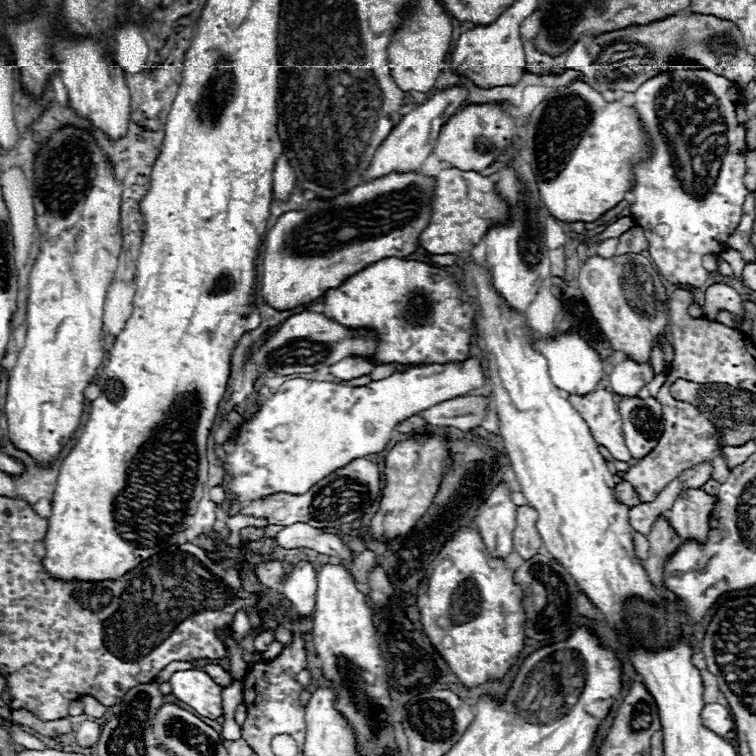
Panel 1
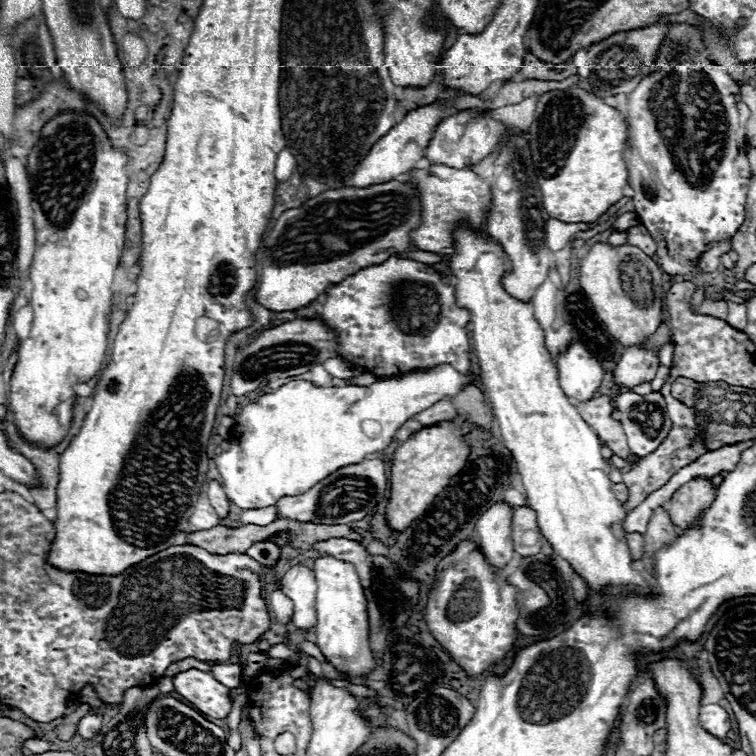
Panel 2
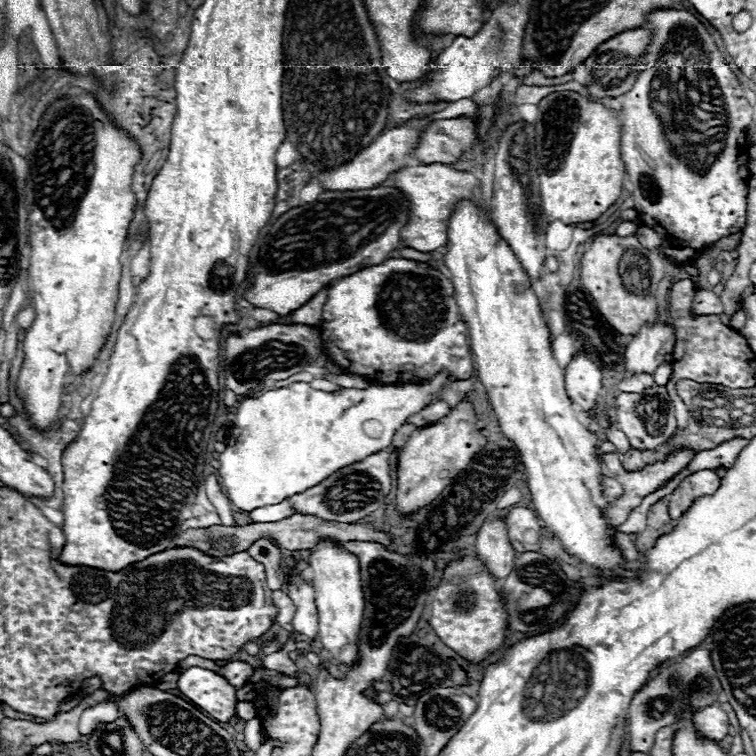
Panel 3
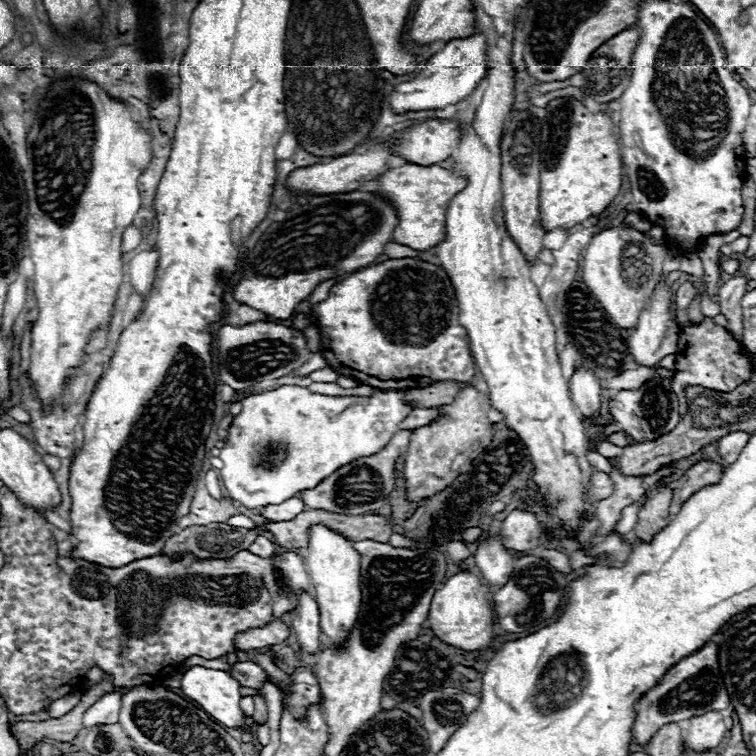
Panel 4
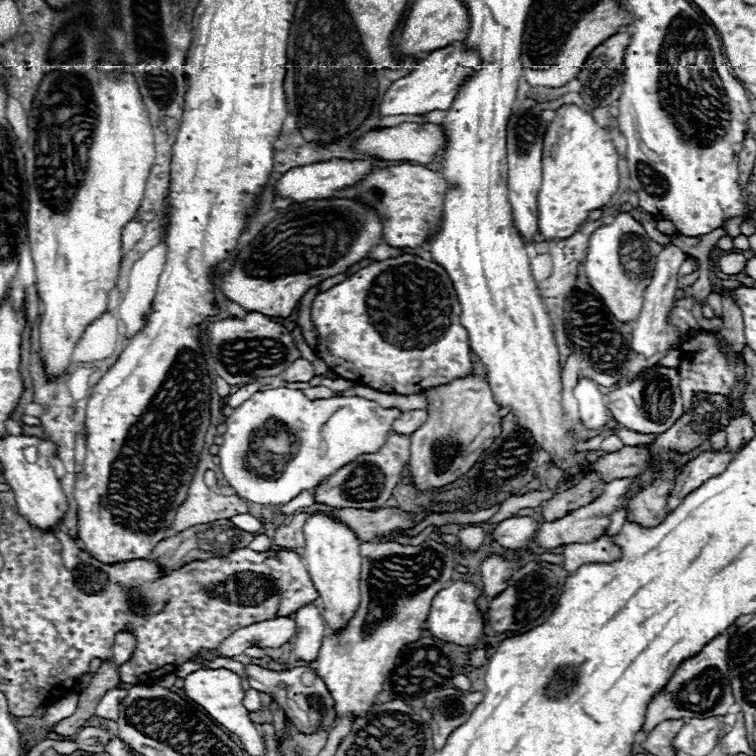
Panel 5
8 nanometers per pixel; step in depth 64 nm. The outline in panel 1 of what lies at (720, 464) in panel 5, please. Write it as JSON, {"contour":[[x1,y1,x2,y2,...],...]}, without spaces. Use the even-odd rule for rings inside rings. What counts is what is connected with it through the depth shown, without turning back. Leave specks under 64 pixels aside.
{"contour":[[688,488,678,494,666,518,670,526,678,532,680,538,706,540,708,536,708,518,714,508,716,498,706,494,702,488]]}

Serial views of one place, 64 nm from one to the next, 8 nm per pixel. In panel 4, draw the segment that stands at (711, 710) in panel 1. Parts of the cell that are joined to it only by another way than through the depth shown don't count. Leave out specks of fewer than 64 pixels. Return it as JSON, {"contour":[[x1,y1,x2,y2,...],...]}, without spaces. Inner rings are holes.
{"contour":[[708,712,706,716,690,718,690,728,684,736,684,746,696,752,712,750,724,740,726,730,728,728,724,726,720,712]]}

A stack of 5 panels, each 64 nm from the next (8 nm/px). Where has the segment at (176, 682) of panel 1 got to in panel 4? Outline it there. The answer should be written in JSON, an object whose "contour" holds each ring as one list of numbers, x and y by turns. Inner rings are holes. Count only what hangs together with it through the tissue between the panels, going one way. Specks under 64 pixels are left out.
{"contour":[[194,666,194,668,190,668,182,676,182,686,180,688,182,688,182,692,188,698,198,702,202,706,202,710,206,710,216,722,220,722,222,726,238,728,238,730,250,734,254,748,258,746,256,736,254,736,254,728,252,728,252,724,248,724,248,716,244,716,244,712,240,708,240,698,242,698,240,696,240,684,228,672,224,672,224,670,208,670,208,668,202,668,202,666]]}

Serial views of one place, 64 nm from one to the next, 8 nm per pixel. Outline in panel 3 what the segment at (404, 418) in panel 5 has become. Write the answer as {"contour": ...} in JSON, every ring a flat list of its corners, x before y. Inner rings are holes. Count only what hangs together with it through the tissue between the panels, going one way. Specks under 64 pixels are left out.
{"contour":[[434,402,434,404,422,408,420,412,412,414,406,422,414,424,414,426,428,426,428,424,438,422,442,416,446,416,446,412,450,412,450,406,446,402]]}

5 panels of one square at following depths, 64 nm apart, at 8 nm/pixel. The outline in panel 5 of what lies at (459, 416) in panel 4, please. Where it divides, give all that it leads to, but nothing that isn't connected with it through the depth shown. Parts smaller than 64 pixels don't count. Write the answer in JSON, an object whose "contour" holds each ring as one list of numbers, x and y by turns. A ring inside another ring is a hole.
{"contour":[[476,372,424,392,428,400,428,418,410,434,412,444,408,460,412,480,420,490,440,488,464,476,502,432,502,418,496,416,500,406,494,402,488,382]]}

